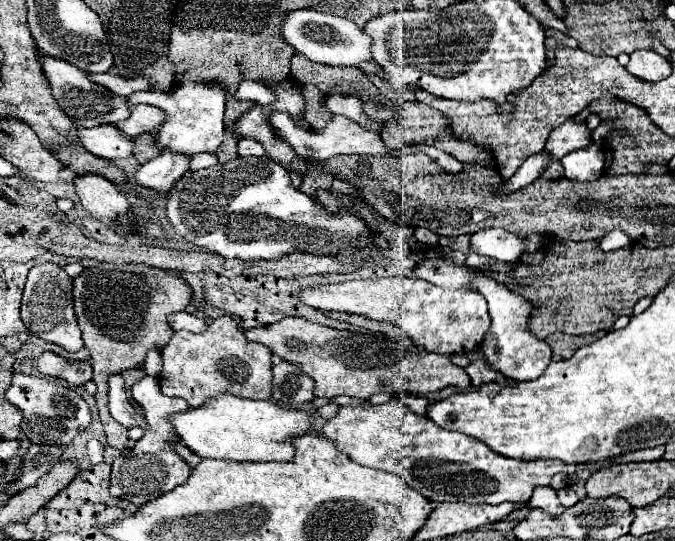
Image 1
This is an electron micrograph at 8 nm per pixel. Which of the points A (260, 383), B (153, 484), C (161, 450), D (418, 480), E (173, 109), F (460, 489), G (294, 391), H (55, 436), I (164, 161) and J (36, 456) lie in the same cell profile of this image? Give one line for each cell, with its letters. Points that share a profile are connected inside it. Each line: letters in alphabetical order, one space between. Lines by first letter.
A
B C
D F
E
G
H
I
J

